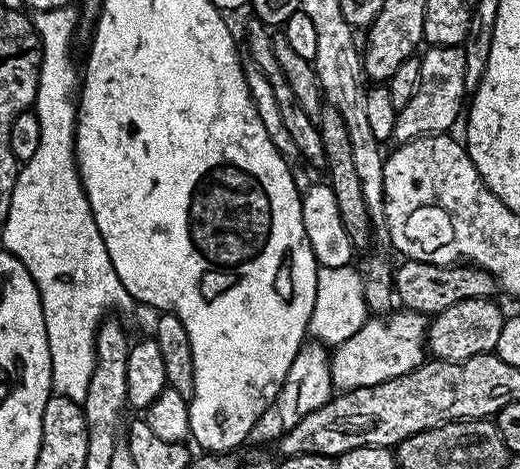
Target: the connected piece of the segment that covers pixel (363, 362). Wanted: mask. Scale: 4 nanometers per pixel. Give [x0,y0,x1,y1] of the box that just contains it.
[330,311,428,391]

